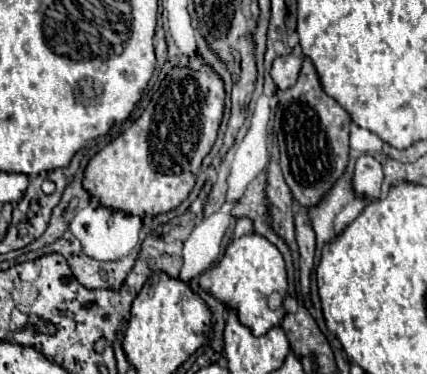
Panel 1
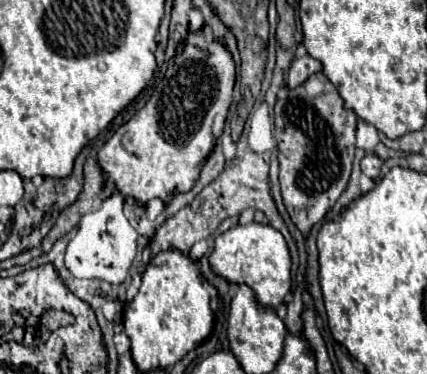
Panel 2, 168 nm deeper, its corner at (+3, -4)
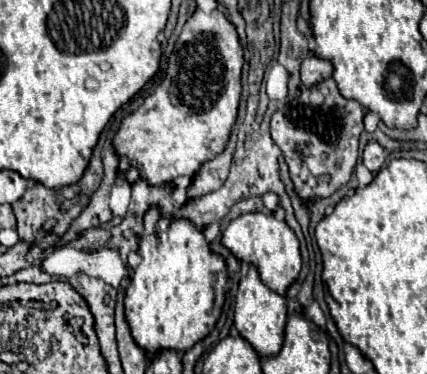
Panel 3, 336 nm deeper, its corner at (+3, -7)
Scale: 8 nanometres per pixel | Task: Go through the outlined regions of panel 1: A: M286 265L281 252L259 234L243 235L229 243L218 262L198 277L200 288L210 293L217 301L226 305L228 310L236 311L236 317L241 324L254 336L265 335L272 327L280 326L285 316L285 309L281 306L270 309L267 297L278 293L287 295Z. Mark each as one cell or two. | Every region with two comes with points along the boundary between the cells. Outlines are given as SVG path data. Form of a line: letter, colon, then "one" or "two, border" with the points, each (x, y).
A: one

